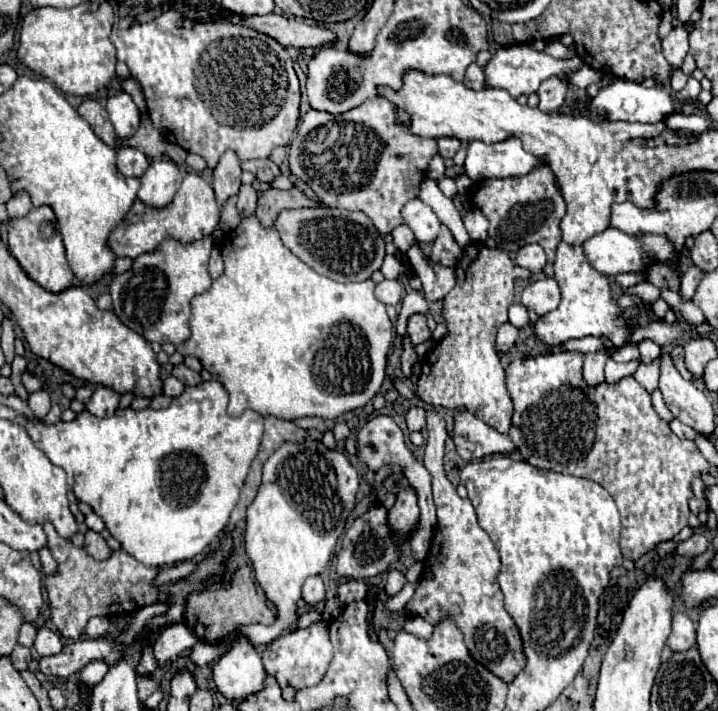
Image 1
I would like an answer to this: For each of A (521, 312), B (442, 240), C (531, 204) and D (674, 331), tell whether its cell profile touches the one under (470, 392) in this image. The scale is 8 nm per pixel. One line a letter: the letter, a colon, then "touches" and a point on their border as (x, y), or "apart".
A: touches (507, 310)
B: touches (459, 257)
C: touches (505, 252)
D: apart

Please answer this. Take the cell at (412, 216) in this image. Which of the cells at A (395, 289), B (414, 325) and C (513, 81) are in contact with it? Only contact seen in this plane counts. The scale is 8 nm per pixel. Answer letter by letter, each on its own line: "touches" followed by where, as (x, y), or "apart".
A: apart
B: apart
C: apart

